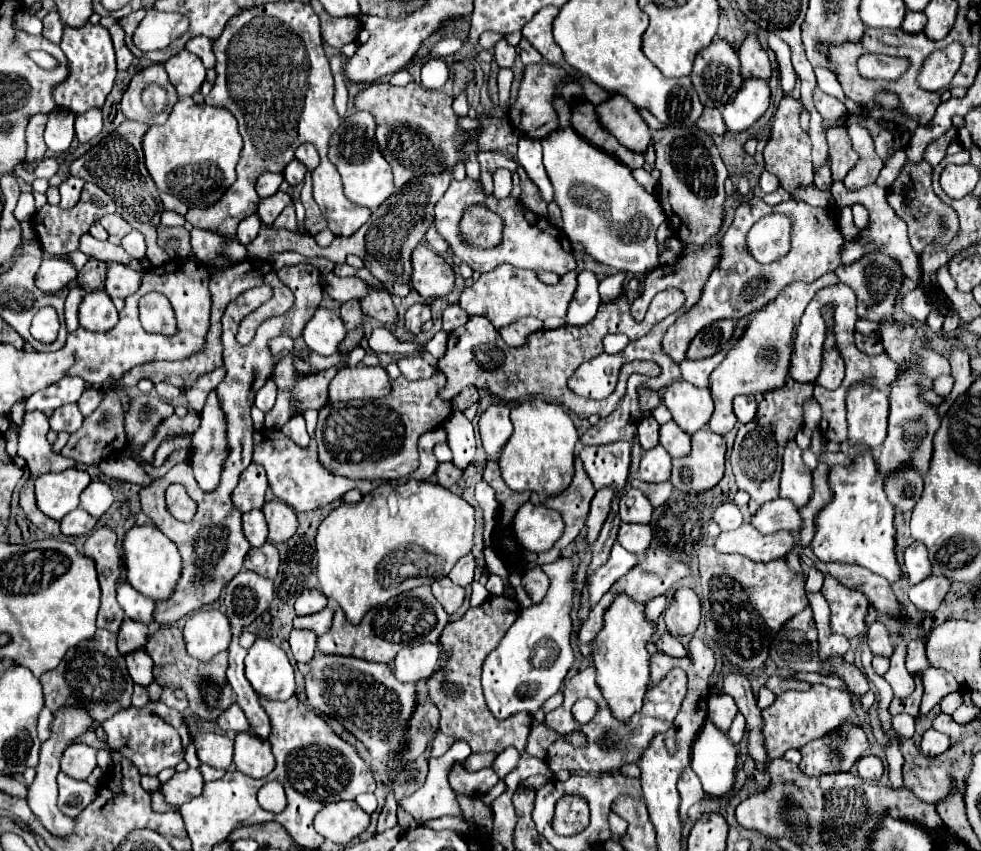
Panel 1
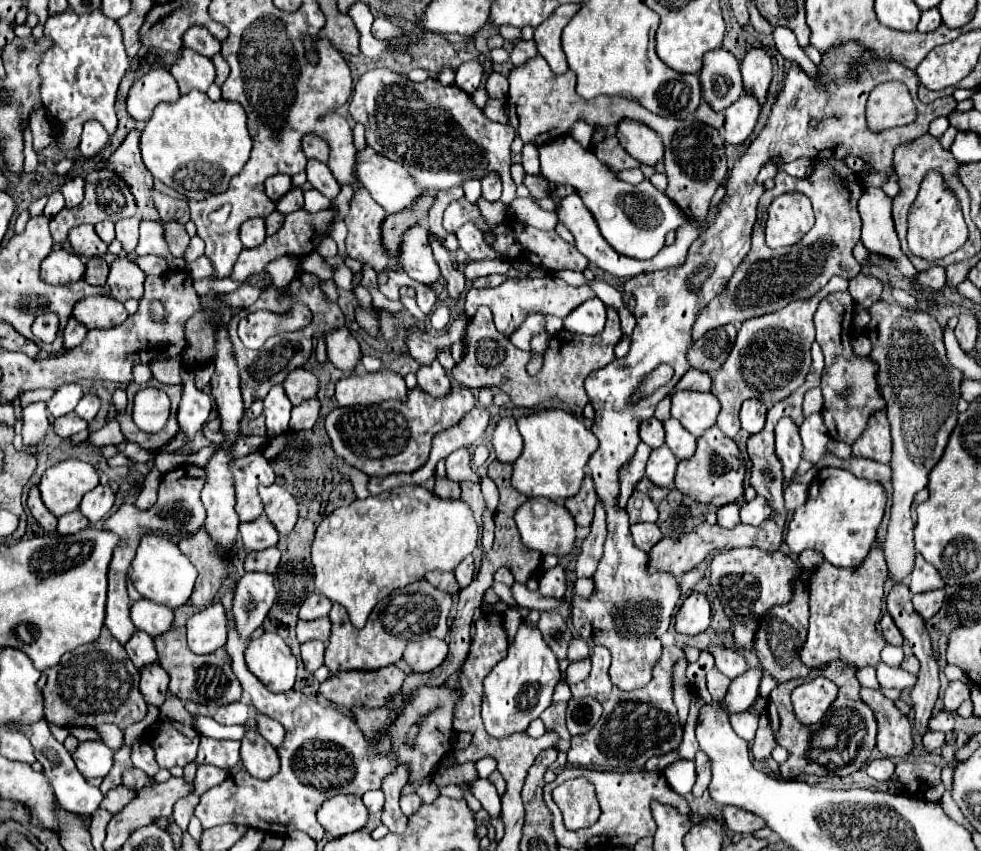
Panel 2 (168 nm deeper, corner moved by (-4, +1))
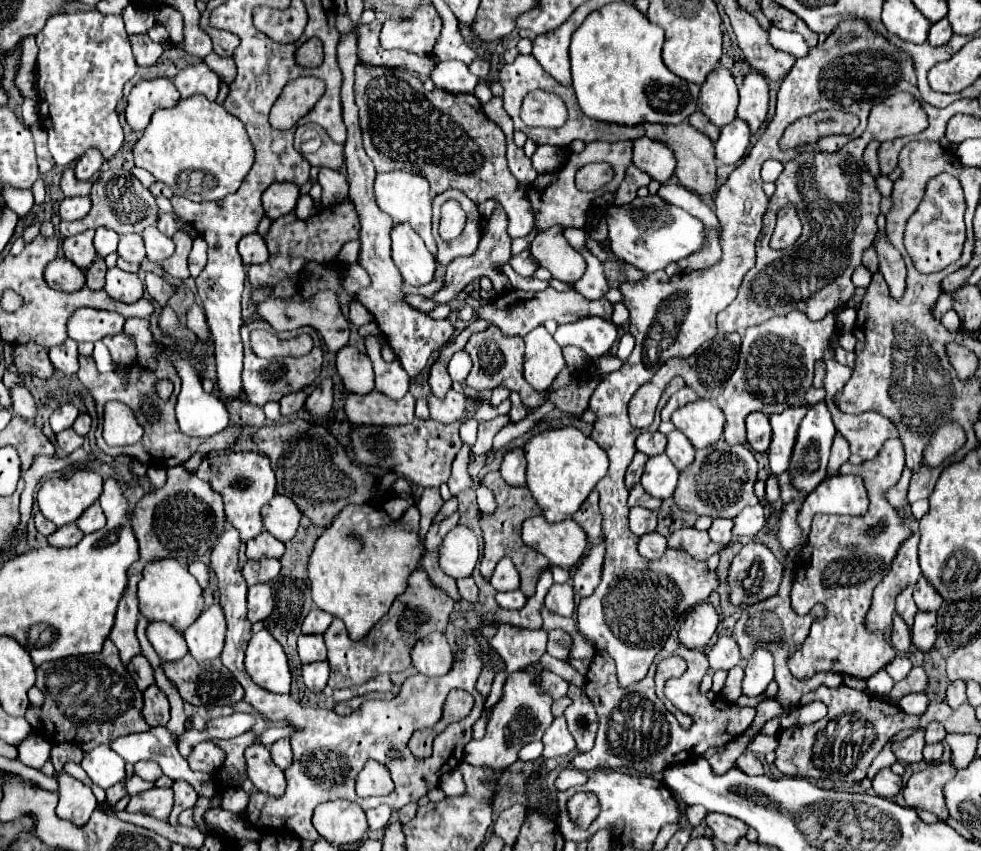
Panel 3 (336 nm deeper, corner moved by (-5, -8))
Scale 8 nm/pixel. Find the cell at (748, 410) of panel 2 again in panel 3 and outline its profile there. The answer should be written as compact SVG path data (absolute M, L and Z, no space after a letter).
M754 412L746 418L746 426L748 426L748 444L752 450L758 452L766 452L770 446L770 424L768 424L768 416L762 412Z

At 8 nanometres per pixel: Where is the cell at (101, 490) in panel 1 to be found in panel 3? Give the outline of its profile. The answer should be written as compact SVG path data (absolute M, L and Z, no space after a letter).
M94 502L94 504L76 520L76 524L78 524L78 528L80 528L84 534L90 534L90 532L100 530L100 528L106 524L106 516L104 516L100 504Z

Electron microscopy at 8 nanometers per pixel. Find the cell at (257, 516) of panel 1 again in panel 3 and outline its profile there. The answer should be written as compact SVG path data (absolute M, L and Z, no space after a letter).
M262 530L258 538L246 542L246 556L260 560L260 558L280 558L284 554L284 544L270 536L270 532Z

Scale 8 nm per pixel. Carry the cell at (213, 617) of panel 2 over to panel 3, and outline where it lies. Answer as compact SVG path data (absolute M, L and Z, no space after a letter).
M214 604L206 608L198 616L198 620L184 630L188 652L198 662L218 658L224 646L224 634L226 634L224 614L222 614L222 608Z

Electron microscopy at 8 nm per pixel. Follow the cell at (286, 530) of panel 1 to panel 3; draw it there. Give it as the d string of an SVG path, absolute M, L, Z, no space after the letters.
M276 494L264 508L262 508L262 522L264 528L276 536L280 542L288 542L294 538L296 530L298 530L298 522L300 522L302 512L298 510L298 506L282 494Z

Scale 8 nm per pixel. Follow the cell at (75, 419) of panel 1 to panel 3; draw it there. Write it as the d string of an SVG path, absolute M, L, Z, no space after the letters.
M68 428L68 430L56 434L56 444L58 444L58 448L60 448L62 452L72 454L74 450L78 450L78 448L84 444L84 436L78 436L72 428Z

